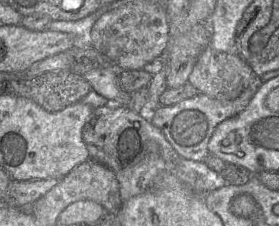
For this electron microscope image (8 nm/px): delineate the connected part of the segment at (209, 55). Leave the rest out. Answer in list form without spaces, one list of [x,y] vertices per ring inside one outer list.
[[[211,44],[200,54],[188,82],[199,93],[218,100],[237,98],[257,77],[239,55],[220,52]]]

